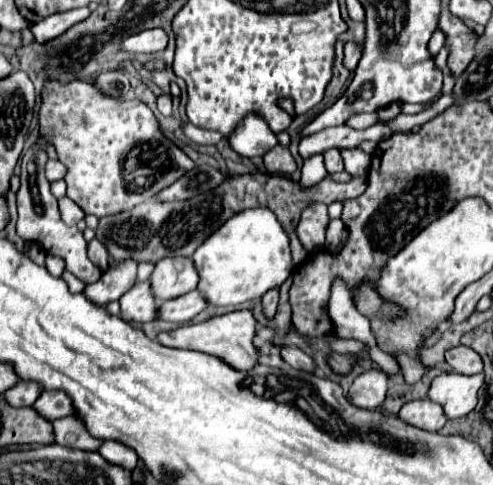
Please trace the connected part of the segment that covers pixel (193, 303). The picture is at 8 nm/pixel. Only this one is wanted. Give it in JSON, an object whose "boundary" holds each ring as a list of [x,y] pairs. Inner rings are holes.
{"boundary":[[[193,290],[189,294],[163,302],[159,306],[159,318],[169,320],[169,322],[187,322],[187,320],[195,318],[207,306],[209,306],[209,302],[205,302],[203,294],[199,294],[199,290]]]}

